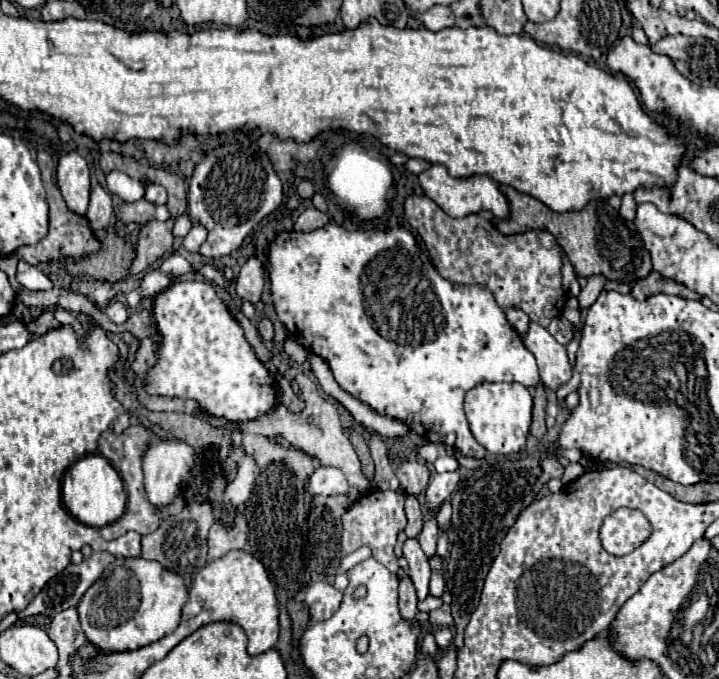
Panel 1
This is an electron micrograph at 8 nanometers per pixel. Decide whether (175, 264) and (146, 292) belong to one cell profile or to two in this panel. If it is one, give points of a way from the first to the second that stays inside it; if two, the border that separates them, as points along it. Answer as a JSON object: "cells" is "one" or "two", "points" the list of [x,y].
{"cells":"two","points":[[158,265],[161,270],[164,270],[165,272],[168,272],[169,274],[172,274],[173,276],[177,277]]}

